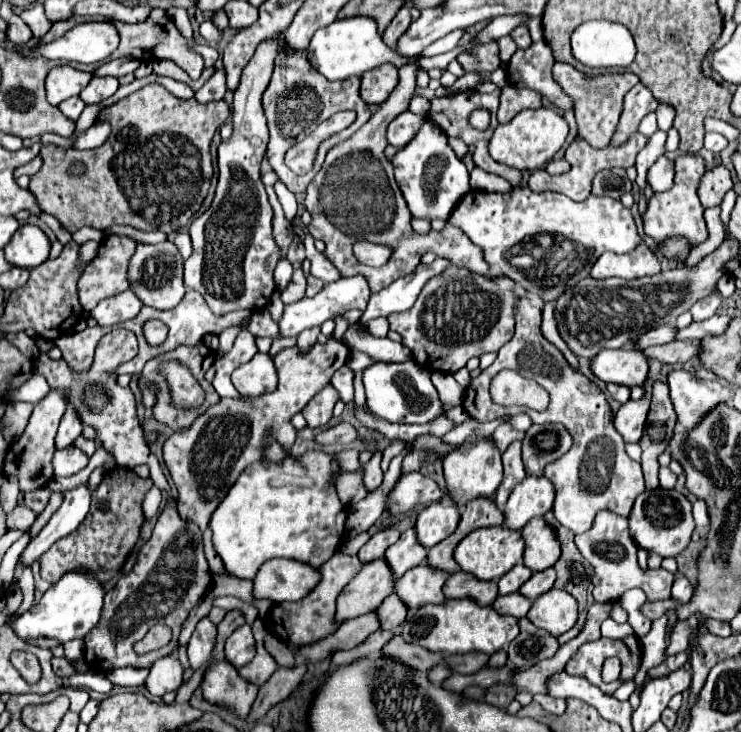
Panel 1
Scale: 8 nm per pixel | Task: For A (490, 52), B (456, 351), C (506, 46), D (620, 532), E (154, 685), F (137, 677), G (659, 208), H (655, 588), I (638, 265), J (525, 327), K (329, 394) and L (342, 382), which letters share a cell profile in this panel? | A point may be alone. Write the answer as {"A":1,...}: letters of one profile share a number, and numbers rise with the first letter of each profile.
{"A":1,"B":2,"C":3,"D":4,"E":5,"F":6,"G":7,"H":4,"I":8,"J":9,"K":10,"L":11}

